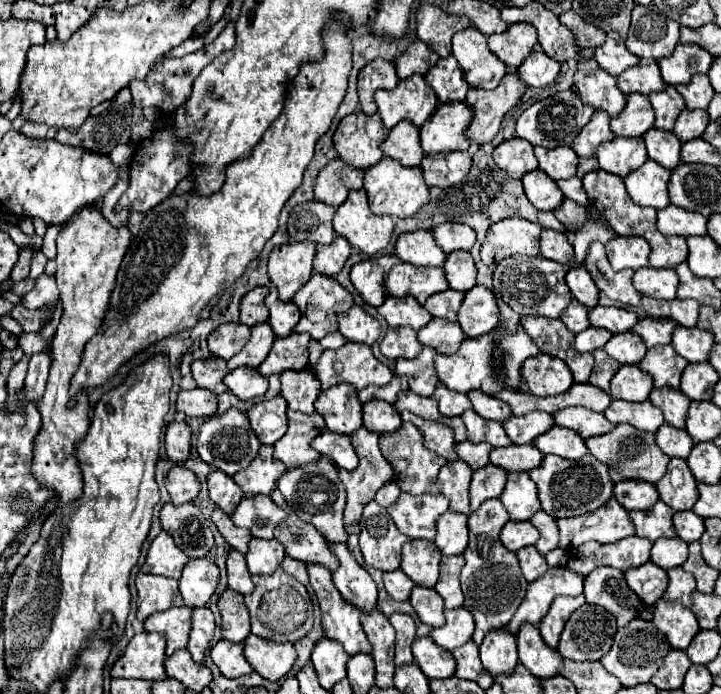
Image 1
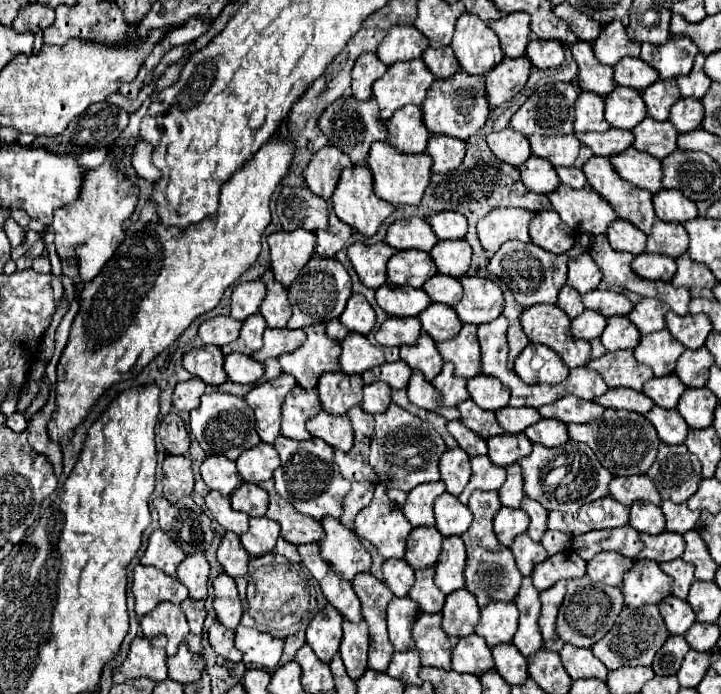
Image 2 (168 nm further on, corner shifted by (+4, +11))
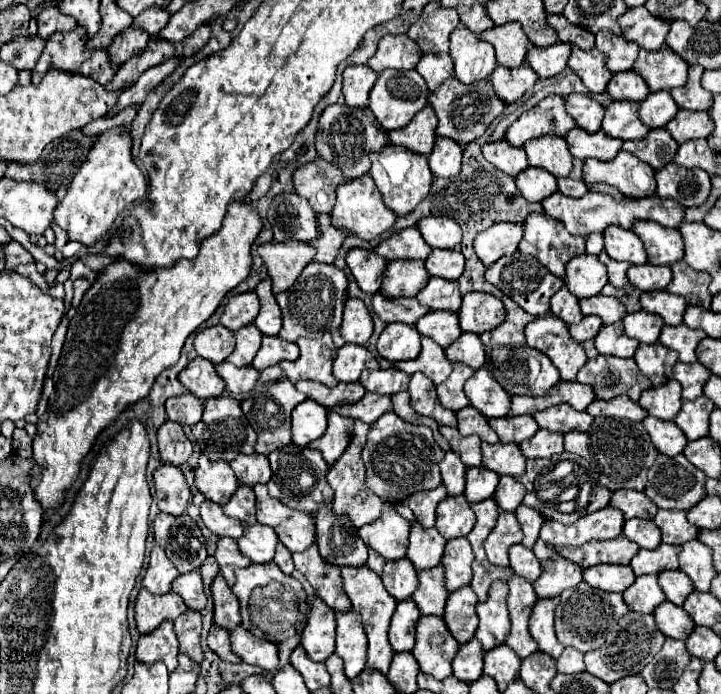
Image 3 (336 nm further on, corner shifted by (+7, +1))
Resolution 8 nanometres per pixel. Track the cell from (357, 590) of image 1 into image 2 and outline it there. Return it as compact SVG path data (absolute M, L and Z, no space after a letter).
M332 516L322 520L322 528L324 536L320 540L320 552L338 576L352 580L356 574L370 570L372 558L354 530L346 528L340 520L332 520Z

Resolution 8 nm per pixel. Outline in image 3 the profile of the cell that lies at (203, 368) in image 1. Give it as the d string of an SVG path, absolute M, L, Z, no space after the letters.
M195 358L179 372L179 382L197 398L217 398L225 390L223 380L215 372L215 364L205 358Z

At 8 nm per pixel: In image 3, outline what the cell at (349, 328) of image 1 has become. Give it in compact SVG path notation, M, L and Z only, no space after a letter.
M351 298L345 302L343 322L339 326L339 332L345 338L345 342L353 342L353 344L365 344L371 338L373 320L363 300Z

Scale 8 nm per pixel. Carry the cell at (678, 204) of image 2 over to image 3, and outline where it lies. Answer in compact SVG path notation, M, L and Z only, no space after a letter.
M561 192L551 194L543 202L545 214L563 222L567 232L573 236L589 236L593 232L603 232L607 226L621 226L621 228L631 228L633 220L653 220L665 228L679 228L683 218L683 206L673 200L665 200L659 196L649 196L649 198L637 198L637 200L615 200L611 196L603 196L599 192L587 192L583 198L569 198L563 196Z

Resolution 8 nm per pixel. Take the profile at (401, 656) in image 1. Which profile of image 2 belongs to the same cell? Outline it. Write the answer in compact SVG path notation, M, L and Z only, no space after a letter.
M394 596L388 604L388 632L390 640L396 646L396 652L406 652L414 648L412 640L412 624L420 614L420 606L410 598Z

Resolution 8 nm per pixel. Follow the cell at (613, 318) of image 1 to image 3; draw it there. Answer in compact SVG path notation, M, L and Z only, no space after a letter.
M597 294L593 298L583 298L583 300L579 300L579 304L581 304L581 312L585 316L595 314L603 320L603 324L615 324L615 322L623 320L627 314L625 306L617 298L609 298L603 294Z

